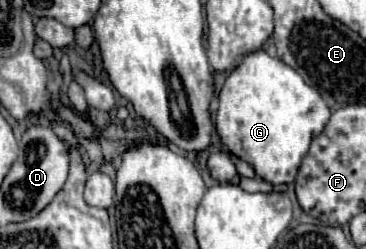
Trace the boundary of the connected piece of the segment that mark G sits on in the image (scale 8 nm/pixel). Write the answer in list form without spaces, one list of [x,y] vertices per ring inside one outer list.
[[[257,50],[247,54],[227,76],[219,92],[215,130],[223,146],[233,156],[249,162],[263,180],[269,184],[287,184],[295,180],[311,138],[323,130],[329,116],[331,110],[317,90],[307,86],[303,78],[279,58]]]

